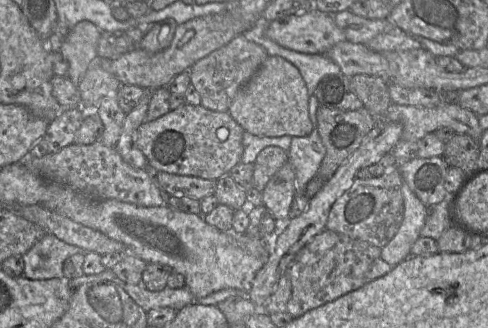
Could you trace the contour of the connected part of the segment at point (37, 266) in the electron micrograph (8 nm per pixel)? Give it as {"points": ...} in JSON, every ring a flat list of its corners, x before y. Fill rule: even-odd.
{"points":[[44,234,23,256,22,276,30,280,46,280,64,277,64,260,74,254,86,252,82,248,69,245,52,234]]}

